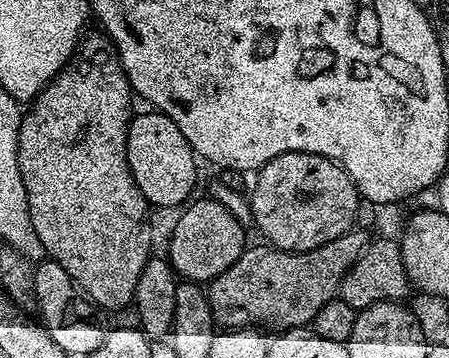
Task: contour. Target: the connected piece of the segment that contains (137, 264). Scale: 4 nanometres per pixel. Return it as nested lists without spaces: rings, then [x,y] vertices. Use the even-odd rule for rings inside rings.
[[[88,34],[81,43],[81,55],[83,51],[83,63],[72,61],[47,84],[47,88],[35,98],[26,108],[25,114],[19,121],[19,168],[21,169],[21,181],[25,181],[25,193],[29,197],[29,217],[37,237],[41,237],[41,245],[44,252],[69,273],[75,286],[95,304],[96,308],[123,307],[132,302],[137,289],[137,277],[141,277],[141,269],[147,264],[152,254],[153,246],[150,239],[150,225],[148,223],[149,204],[147,199],[137,189],[137,181],[133,181],[133,173],[129,169],[127,160],[127,127],[131,124],[133,110],[131,111],[131,99],[133,92],[131,83],[127,80],[127,74],[119,63],[119,52],[115,50],[115,44],[107,38],[106,34]]]

